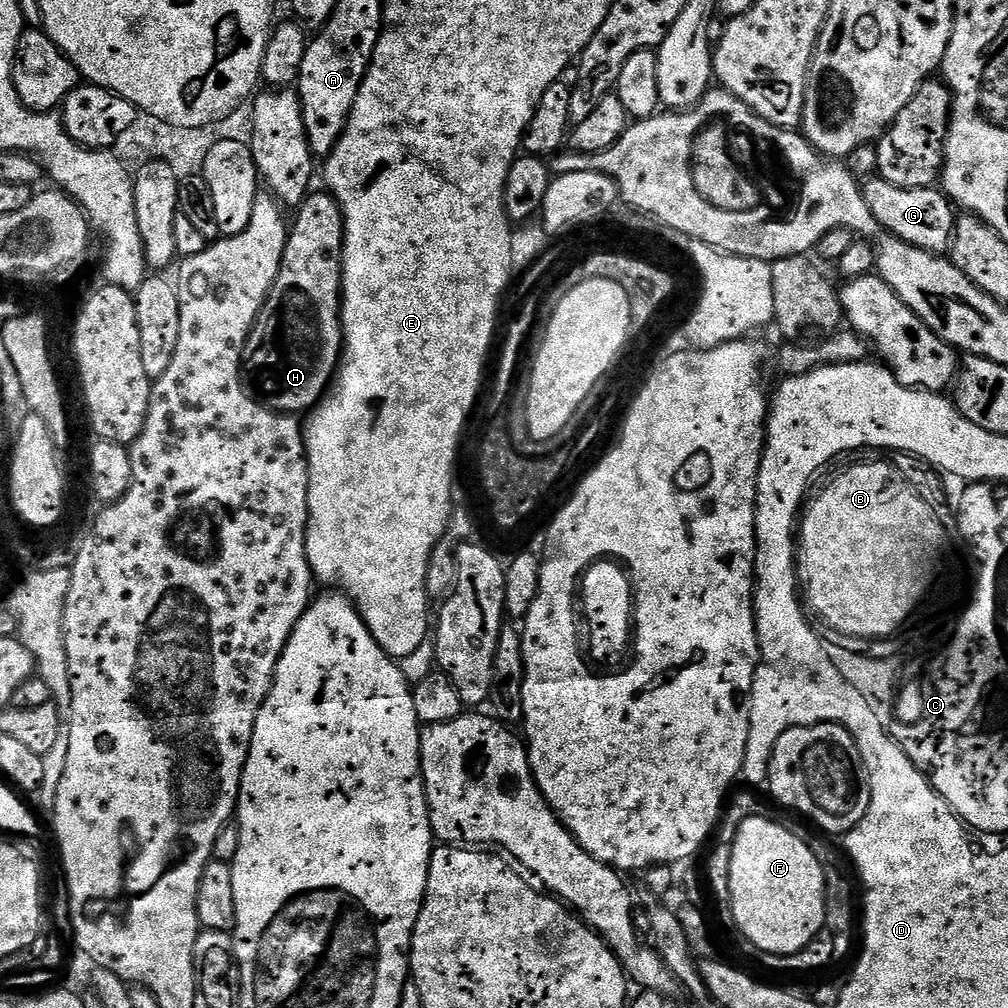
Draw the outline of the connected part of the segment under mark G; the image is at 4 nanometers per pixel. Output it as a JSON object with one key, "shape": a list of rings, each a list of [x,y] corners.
{"shape":[[[879,178],[865,179],[862,191],[866,206],[870,206],[870,214],[874,214],[883,231],[927,252],[944,254],[949,251],[954,231],[954,208],[943,191],[935,187],[903,188]]]}

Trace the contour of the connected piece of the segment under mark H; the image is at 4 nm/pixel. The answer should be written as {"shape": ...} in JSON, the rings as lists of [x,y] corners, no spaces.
{"shape":[[[313,191],[304,197],[304,201],[295,209],[296,221],[291,221],[288,241],[284,257],[278,270],[278,278],[274,278],[272,289],[268,291],[268,296],[264,299],[262,310],[254,322],[252,332],[248,336],[248,341],[244,344],[242,353],[242,372],[246,377],[246,387],[257,400],[266,408],[271,408],[273,412],[283,412],[285,414],[307,413],[315,409],[322,397],[329,391],[334,377],[338,371],[338,365],[342,355],[342,345],[344,343],[344,333],[342,331],[342,293],[340,290],[340,254],[344,250],[344,215],[340,213],[340,207],[334,197],[327,191]]]}

